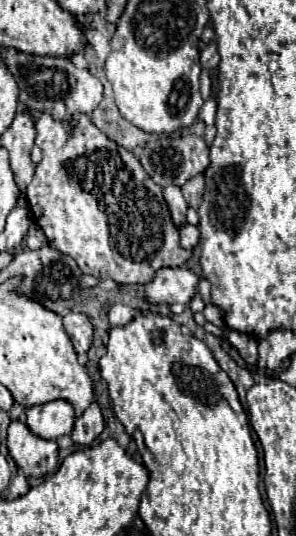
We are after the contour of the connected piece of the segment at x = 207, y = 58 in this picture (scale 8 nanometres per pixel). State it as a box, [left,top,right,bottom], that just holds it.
[201,41,219,69]

